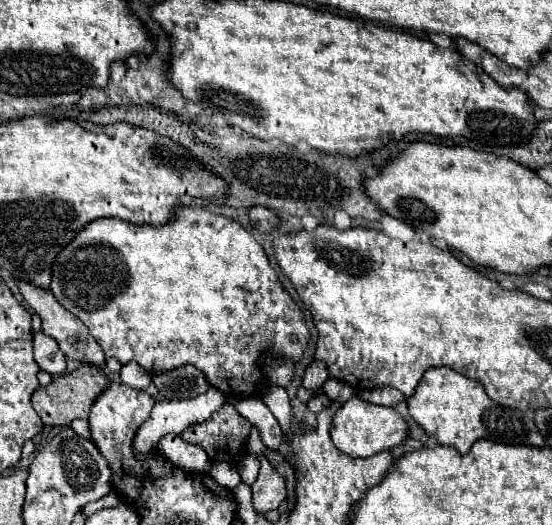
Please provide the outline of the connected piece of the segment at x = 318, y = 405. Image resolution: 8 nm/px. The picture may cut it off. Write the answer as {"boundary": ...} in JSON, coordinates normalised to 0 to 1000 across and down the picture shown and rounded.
{"boundary":[[[574,752],[574,756],[567,756],[567,760],[556,768],[556,775],[560,775],[567,787],[582,787],[582,783],[596,779],[596,771],[600,771],[600,760],[596,760],[592,752]]]}

